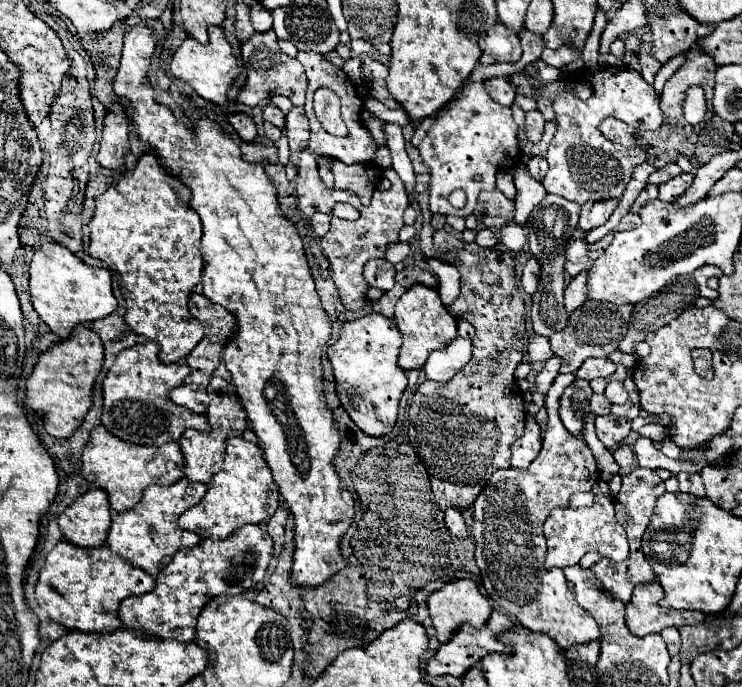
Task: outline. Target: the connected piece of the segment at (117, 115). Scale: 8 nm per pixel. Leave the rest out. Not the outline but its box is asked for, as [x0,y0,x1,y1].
[97,112,129,170]

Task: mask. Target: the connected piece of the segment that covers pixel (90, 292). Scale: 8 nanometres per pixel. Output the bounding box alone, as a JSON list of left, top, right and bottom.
[29,242,117,338]

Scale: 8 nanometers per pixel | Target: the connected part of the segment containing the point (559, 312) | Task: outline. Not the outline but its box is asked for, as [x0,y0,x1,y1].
[527,194,581,336]

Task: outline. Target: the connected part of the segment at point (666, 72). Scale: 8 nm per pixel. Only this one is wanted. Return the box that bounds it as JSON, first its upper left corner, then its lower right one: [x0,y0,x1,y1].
[653,52,687,94]

